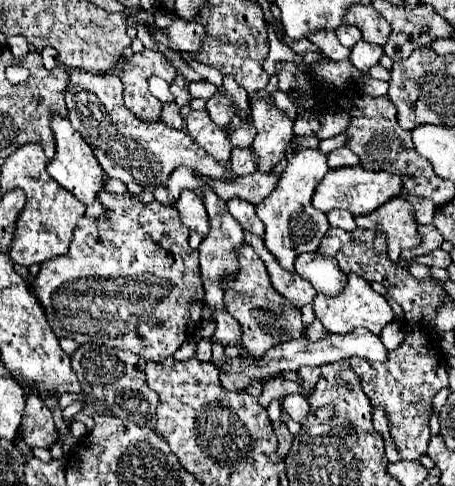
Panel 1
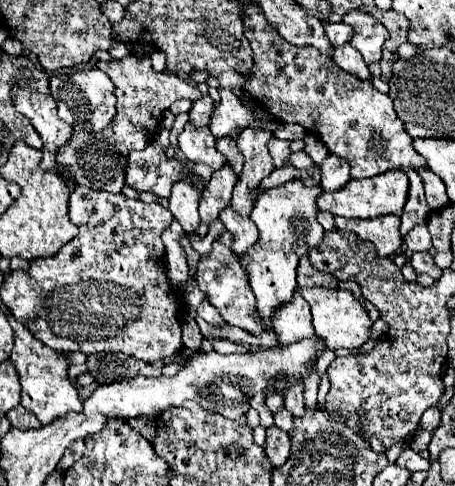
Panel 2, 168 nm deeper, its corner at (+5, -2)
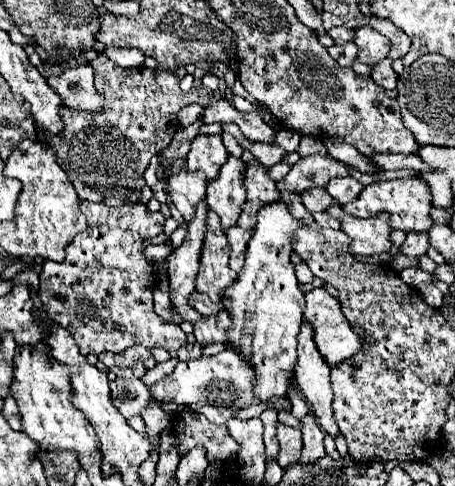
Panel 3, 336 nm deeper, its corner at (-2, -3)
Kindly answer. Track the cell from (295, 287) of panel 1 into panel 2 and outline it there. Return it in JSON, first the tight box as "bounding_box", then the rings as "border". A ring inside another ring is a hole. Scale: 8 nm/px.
{"bounding_box":[272,290,314,346],"border":[[[298,290],[296,298],[292,298],[288,306],[280,306],[280,310],[276,310],[276,314],[272,316],[272,328],[278,334],[280,344],[284,346],[314,336],[310,306],[308,302],[304,302],[304,298],[300,298]]]}

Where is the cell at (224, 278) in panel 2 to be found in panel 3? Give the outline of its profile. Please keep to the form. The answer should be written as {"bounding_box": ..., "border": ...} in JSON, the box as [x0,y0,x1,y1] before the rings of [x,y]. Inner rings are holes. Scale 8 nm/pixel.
{"bounding_box":[195,209,237,303],"border":[[[209,209],[195,287],[197,291],[207,293],[211,301],[221,303],[223,289],[229,287],[237,279],[237,273],[231,271],[229,267],[229,243],[227,243],[225,233],[219,227],[211,231],[211,223],[219,223],[219,215],[215,215],[215,211]]]}

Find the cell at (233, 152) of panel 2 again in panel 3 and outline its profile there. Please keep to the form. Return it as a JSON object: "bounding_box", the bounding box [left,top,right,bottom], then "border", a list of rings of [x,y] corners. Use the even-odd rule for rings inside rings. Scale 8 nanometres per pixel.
{"bounding_box":[207,157,245,231],"border":[[[229,157],[221,167],[217,179],[207,181],[207,205],[221,217],[221,229],[227,231],[239,219],[239,211],[245,203],[245,185],[243,185],[243,161]]]}

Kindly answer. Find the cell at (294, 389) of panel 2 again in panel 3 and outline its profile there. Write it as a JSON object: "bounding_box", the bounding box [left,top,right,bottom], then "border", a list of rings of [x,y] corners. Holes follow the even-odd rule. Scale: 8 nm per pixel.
{"bounding_box":[299,415,325,465],"border":[[[307,415],[305,419],[301,419],[301,423],[303,423],[303,429],[301,429],[301,433],[303,433],[303,453],[301,453],[299,463],[301,465],[311,465],[325,455],[323,431],[319,429],[313,415]]]}

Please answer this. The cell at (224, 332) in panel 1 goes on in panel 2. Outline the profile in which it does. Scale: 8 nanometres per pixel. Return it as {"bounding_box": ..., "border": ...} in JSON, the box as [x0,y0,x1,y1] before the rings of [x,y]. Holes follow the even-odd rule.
{"bounding_box":[196,300,224,326],"border":[[[204,300],[198,308],[196,308],[196,312],[198,312],[198,316],[202,316],[208,324],[212,324],[212,326],[220,326],[220,324],[224,324],[224,318],[222,318],[222,314],[208,302],[208,300]]]}

